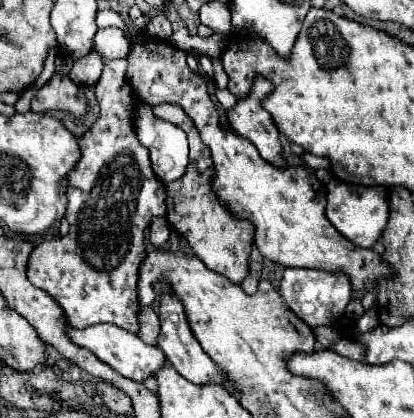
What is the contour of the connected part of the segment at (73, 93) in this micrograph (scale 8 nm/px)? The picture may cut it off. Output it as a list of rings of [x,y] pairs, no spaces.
[[[53,74],[53,78],[45,84],[45,88],[39,88],[39,92],[35,94],[35,98],[31,100],[31,112],[47,112],[47,110],[67,110],[75,116],[81,116],[85,114],[85,108],[87,108],[87,102],[79,90],[77,84],[73,84],[69,80],[69,76],[65,74]]]

